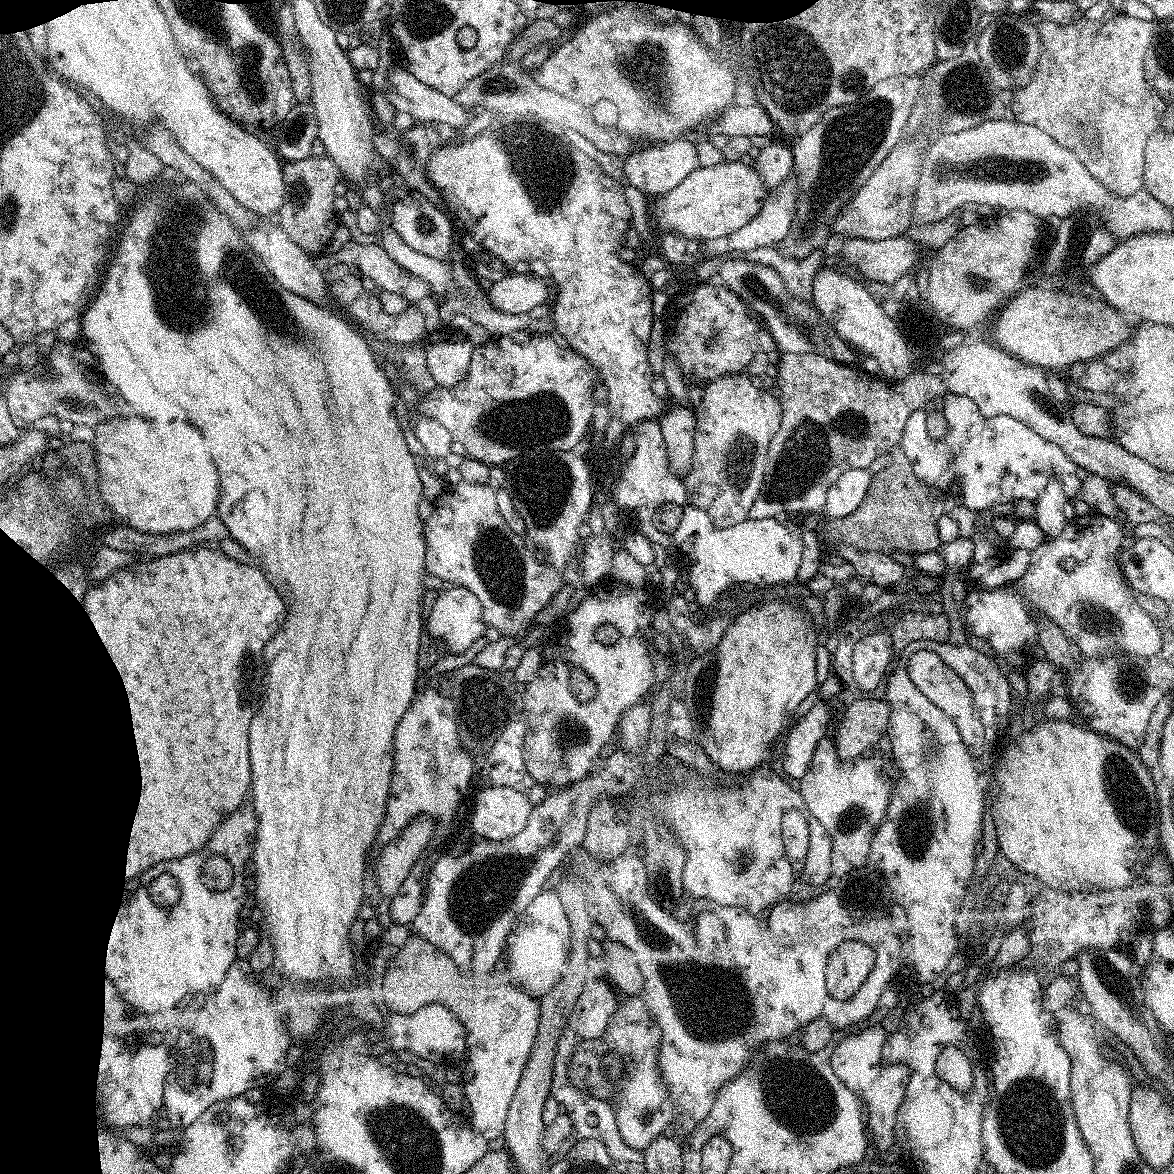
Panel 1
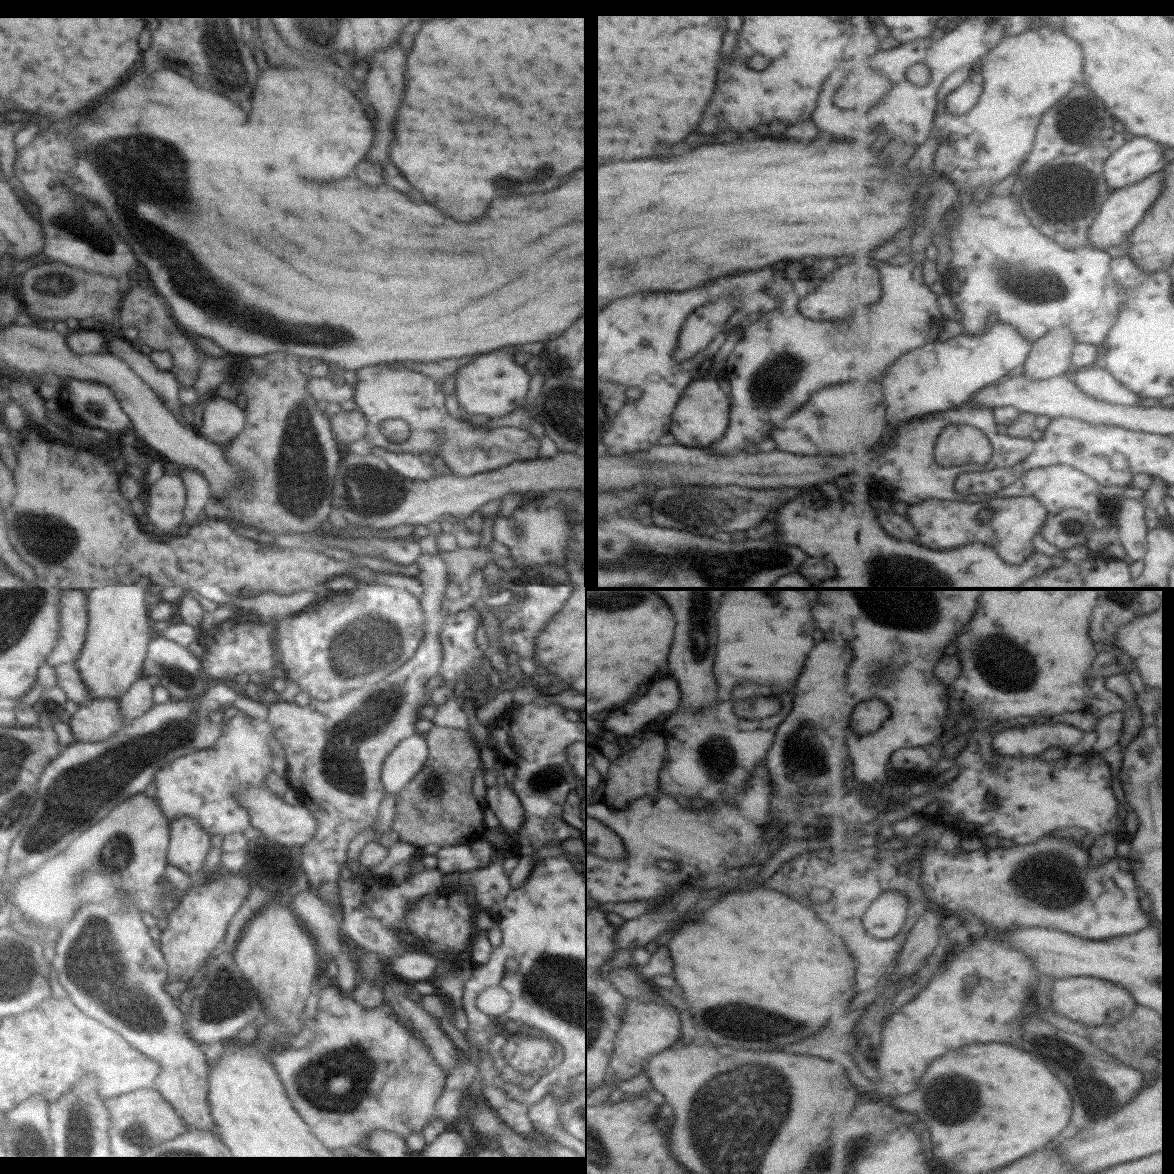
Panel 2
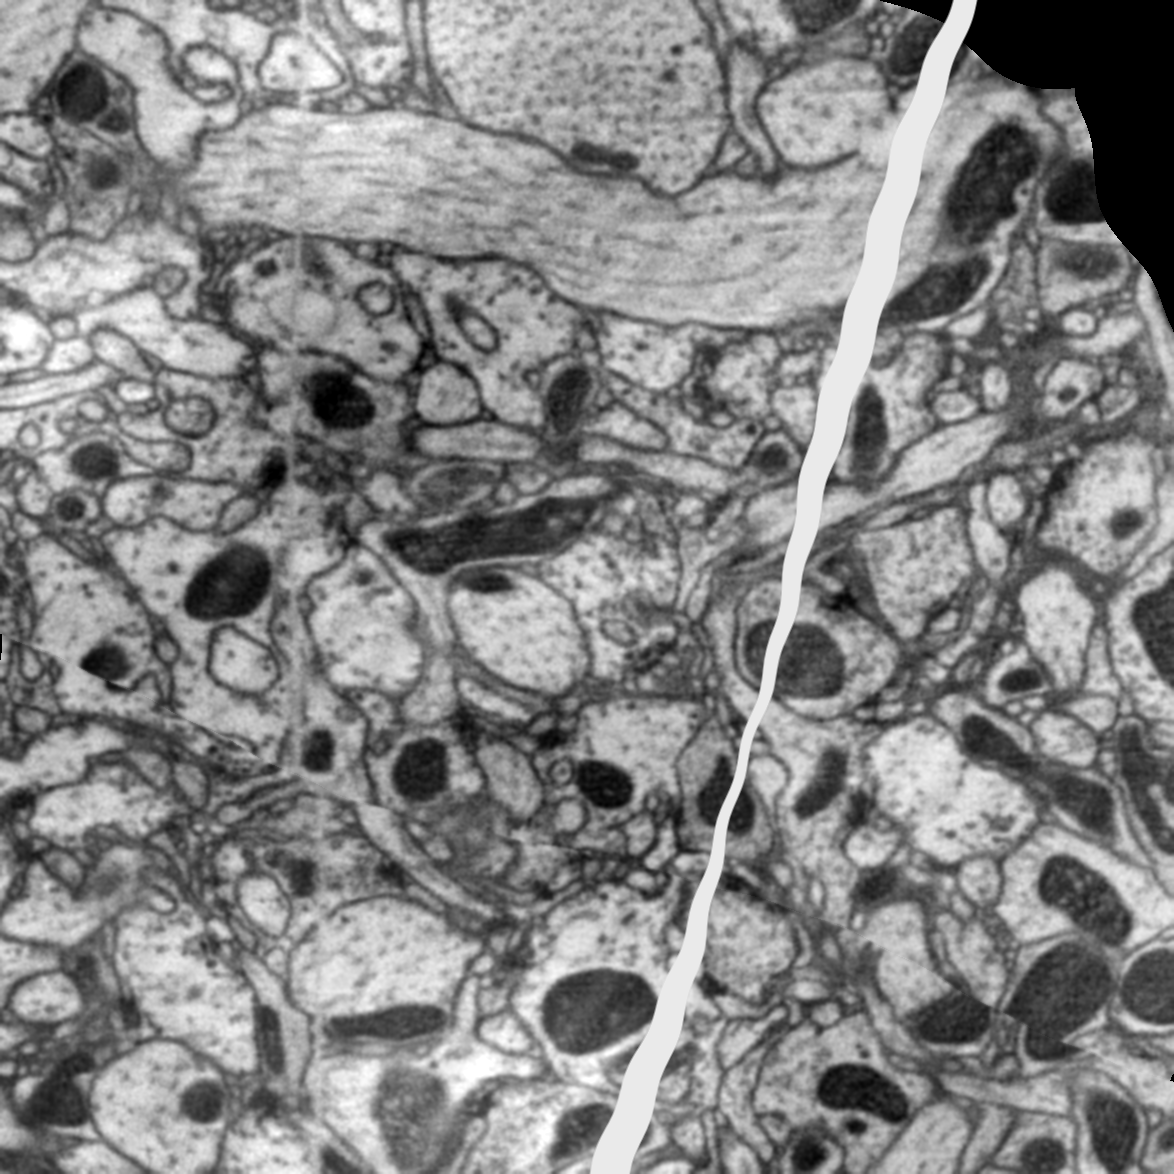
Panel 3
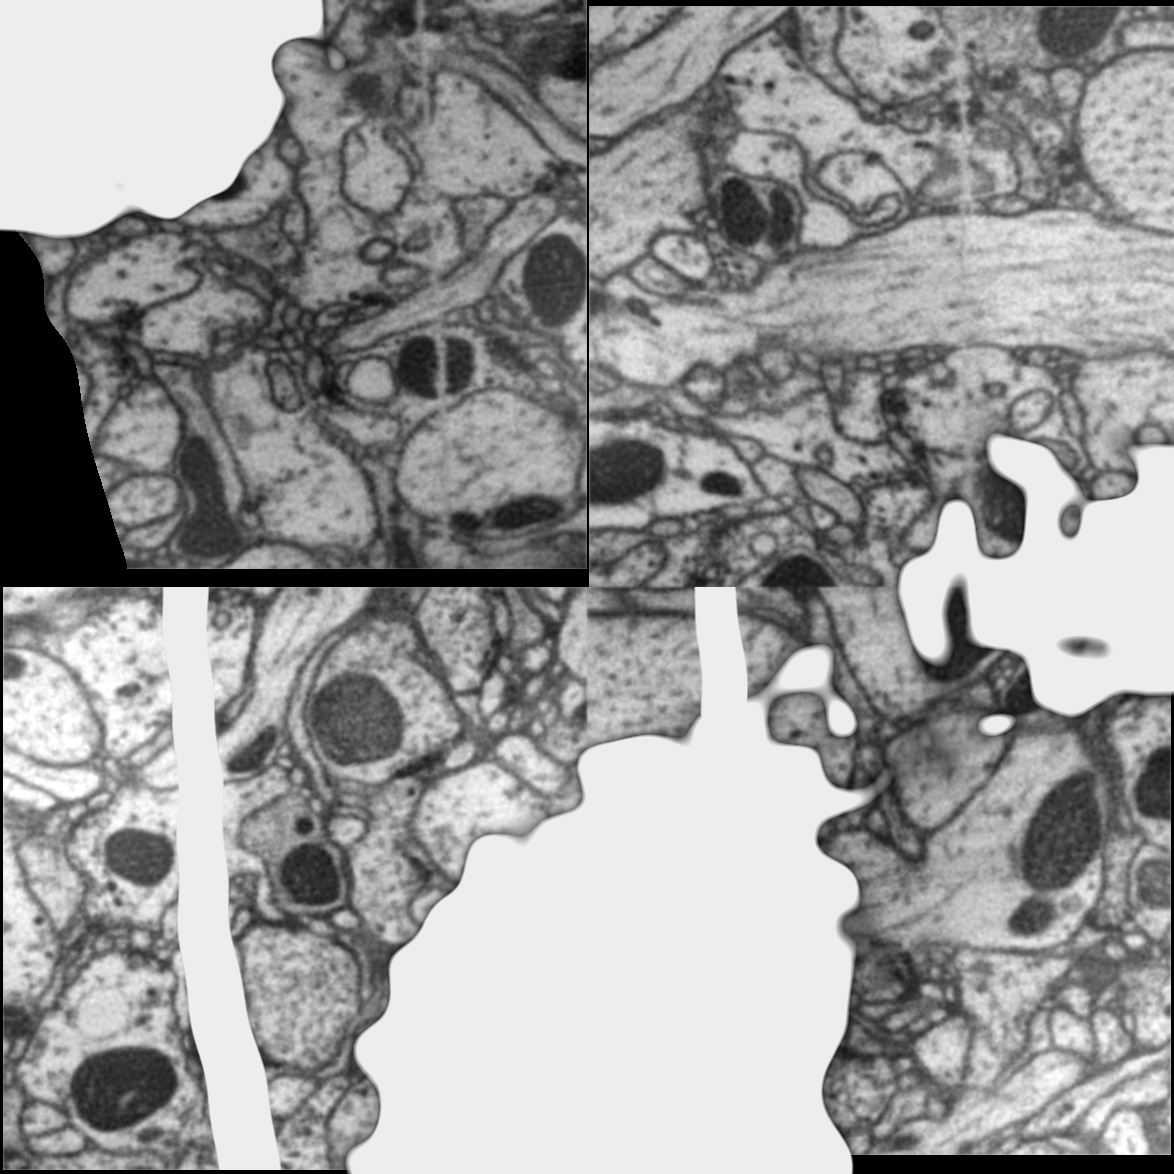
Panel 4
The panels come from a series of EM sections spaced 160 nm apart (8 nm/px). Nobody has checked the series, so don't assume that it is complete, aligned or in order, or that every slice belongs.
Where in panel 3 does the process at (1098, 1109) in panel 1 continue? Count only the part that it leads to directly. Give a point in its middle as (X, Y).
(2, 964)

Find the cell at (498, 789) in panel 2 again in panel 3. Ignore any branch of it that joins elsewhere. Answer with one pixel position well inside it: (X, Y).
(642, 831)

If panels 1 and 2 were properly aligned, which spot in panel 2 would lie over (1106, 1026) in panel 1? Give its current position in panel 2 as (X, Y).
(964, 966)

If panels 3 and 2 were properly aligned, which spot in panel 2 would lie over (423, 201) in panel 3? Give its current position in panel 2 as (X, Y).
(734, 226)

